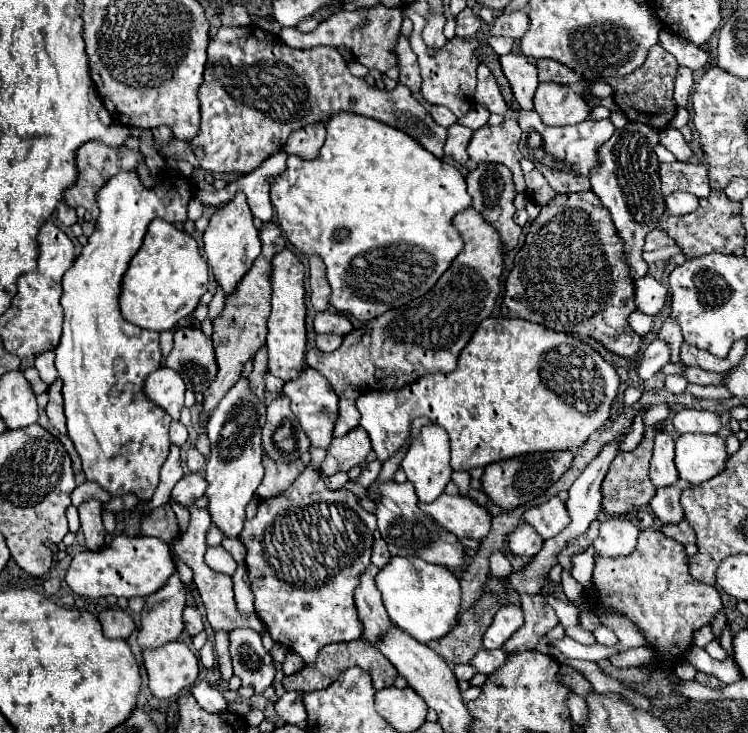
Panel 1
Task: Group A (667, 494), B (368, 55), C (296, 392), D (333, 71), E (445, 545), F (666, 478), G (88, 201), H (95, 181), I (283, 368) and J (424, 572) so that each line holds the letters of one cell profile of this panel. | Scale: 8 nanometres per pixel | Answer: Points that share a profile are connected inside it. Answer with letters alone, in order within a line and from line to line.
A
B
C
D
E
F
G H
I
J

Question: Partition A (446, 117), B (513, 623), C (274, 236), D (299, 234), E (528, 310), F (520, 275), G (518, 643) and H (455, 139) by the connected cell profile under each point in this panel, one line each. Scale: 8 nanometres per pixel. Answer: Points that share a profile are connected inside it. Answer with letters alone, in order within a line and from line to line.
A
B
C
D
E F
G
H

